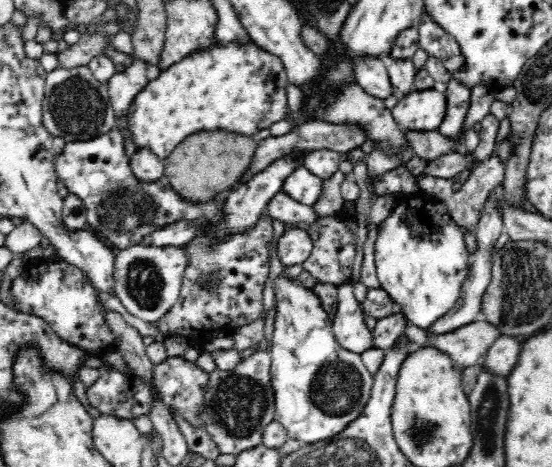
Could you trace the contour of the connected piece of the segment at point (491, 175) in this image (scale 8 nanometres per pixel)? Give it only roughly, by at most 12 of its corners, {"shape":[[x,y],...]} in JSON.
{"shape":[[495,149],[453,187],[427,175],[418,187],[472,231],[489,191],[502,185],[506,159]]}

